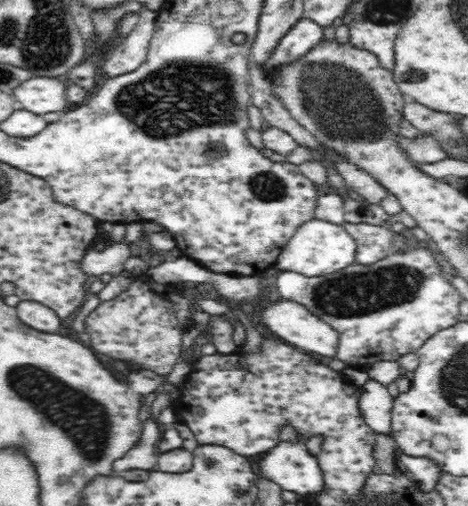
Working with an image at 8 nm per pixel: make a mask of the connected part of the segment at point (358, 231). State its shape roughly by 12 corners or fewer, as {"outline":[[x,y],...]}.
{"outline":[[366,222],[344,227],[356,242],[356,263],[389,254],[390,228]]}

